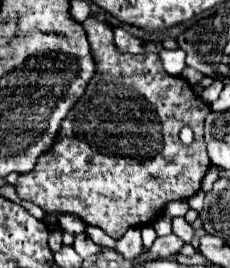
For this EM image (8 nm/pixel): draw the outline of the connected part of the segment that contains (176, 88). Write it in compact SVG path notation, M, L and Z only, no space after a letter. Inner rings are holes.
M88 17L82 25L96 61L96 75L64 119L54 149L40 157L40 163L36 163L32 171L18 177L16 191L20 199L36 203L44 213L72 213L84 223L104 229L112 239L120 239L130 227L144 227L156 221L168 201L188 199L200 189L202 177L210 169L202 139L202 127L210 113L210 105L192 91L192 85L184 77L166 73L158 53L122 55L116 51L114 31L108 23ZM184 125L194 131L192 145L184 145L178 139Z

